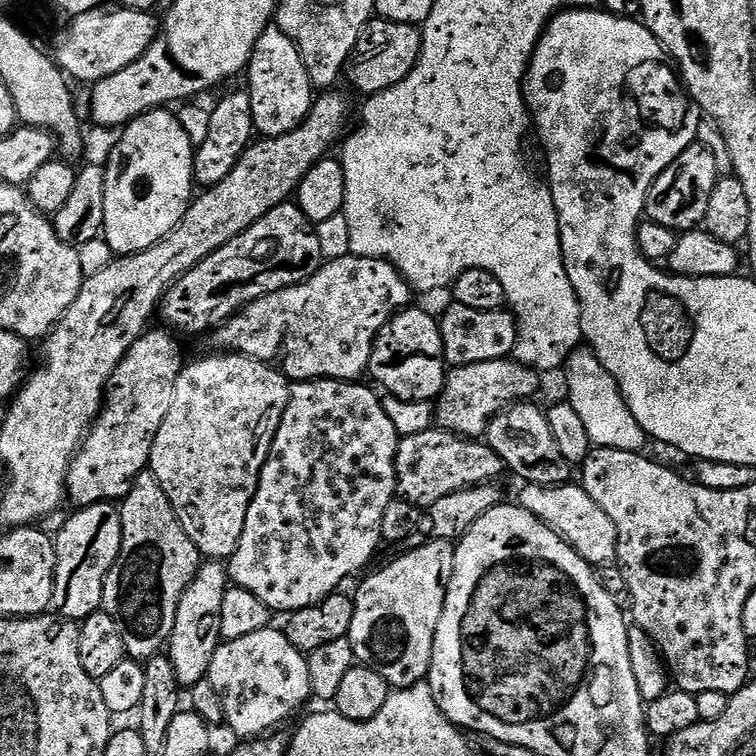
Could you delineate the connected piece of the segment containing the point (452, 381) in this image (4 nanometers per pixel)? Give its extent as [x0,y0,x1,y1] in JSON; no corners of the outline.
[434,358,541,438]

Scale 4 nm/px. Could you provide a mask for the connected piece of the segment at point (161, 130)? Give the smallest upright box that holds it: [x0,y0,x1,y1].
[102,107,194,256]

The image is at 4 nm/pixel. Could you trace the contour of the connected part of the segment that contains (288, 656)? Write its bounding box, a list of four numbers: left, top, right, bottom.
[206,626,313,742]

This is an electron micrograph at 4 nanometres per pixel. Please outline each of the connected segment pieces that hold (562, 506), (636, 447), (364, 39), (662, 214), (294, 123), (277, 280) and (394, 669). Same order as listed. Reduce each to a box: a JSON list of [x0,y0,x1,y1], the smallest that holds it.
[[518,482,618,566],[564,348,648,453],[346,18,424,97],[646,142,718,234],[246,26,314,137],[158,202,325,334],[347,538,456,690]]

